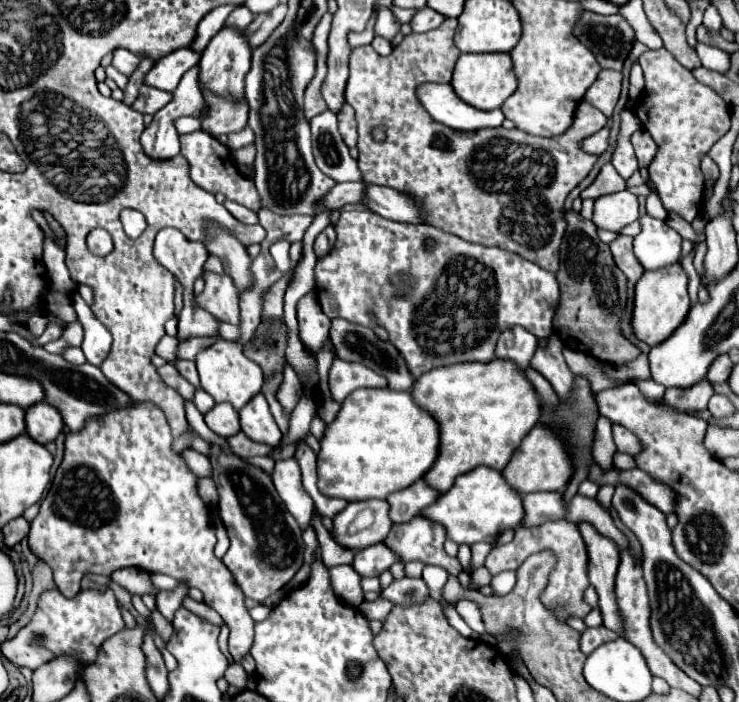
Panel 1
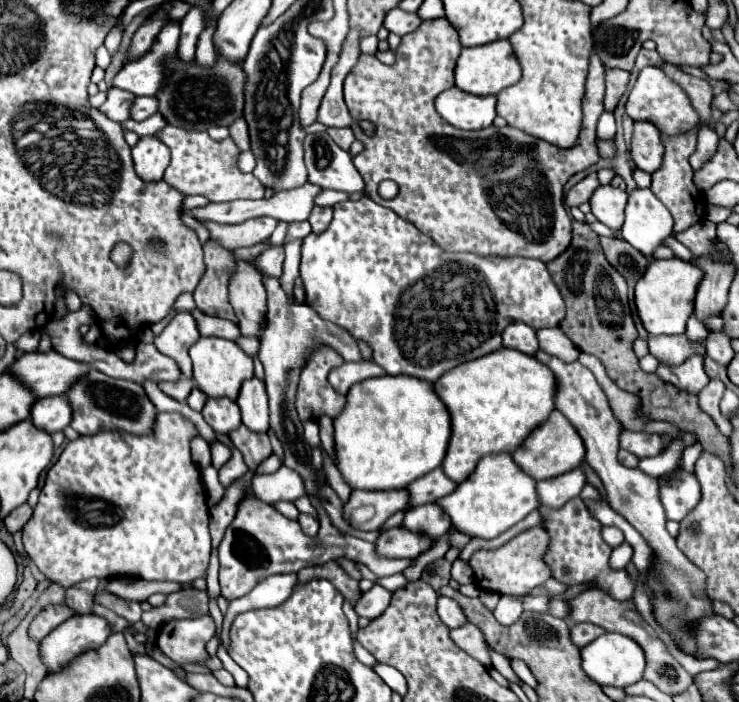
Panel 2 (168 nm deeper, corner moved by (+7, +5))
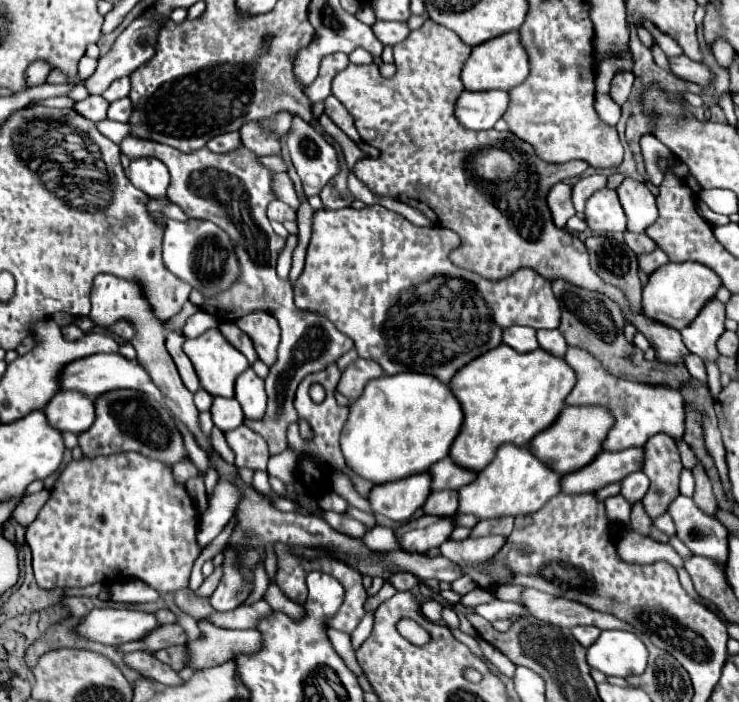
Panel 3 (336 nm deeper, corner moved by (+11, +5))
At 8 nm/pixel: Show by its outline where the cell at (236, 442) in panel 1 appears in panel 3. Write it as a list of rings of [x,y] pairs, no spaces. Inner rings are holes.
[[[242,424],[236,430],[226,432],[224,436],[226,436],[228,446],[236,454],[236,466],[238,468],[266,470],[268,446],[266,446],[266,440],[260,438],[260,434],[256,434],[246,424]]]

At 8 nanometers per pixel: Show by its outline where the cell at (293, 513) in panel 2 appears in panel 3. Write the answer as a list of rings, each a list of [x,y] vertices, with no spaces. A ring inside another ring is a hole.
[[[218,480],[214,492],[208,498],[208,506],[200,518],[200,544],[206,548],[226,526],[232,512],[236,510],[238,502],[242,500],[240,490],[234,488],[226,480]]]

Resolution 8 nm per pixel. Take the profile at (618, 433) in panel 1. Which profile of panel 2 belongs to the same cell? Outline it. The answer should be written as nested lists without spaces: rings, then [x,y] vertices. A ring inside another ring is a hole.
[[[622,432],[620,436],[620,446],[624,450],[630,450],[638,458],[648,458],[648,456],[658,456],[664,452],[662,438],[658,434],[648,434],[648,432]]]

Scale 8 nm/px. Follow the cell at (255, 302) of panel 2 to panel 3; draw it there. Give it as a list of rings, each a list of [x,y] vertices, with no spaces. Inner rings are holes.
[[[256,310],[236,320],[236,326],[252,338],[258,358],[270,366],[276,360],[276,346],[280,342],[276,318],[264,310]]]

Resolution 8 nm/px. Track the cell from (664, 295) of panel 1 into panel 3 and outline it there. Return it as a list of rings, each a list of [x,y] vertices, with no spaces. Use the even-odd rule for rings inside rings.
[[[668,262],[666,266],[660,266],[660,270],[650,274],[648,284],[642,290],[642,314],[644,316],[648,314],[648,318],[674,330],[682,330],[696,318],[696,314],[708,302],[708,298],[716,294],[720,284],[722,284],[720,276],[704,264]]]

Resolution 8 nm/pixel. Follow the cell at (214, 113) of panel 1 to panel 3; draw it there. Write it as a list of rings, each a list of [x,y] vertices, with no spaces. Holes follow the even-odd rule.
[[[248,122],[240,128],[240,140],[248,150],[252,150],[258,156],[280,154],[278,138],[268,138],[268,134],[264,134],[264,130],[256,126],[256,122]]]

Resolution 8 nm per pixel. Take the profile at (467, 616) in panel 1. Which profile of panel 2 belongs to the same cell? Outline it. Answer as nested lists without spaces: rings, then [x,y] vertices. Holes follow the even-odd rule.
[[[441,595],[438,597],[438,616],[448,628],[458,628],[466,622],[466,616],[460,606],[451,598]]]

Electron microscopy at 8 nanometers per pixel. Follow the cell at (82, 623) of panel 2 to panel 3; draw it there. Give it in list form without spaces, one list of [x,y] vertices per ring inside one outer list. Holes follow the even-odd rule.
[[[94,608],[76,624],[74,632],[86,640],[118,646],[144,638],[144,634],[156,626],[160,626],[158,620],[148,612],[126,608]]]

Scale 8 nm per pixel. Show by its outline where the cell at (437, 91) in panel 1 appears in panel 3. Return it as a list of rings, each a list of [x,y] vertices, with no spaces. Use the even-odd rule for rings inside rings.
[[[462,92],[454,102],[456,120],[468,130],[490,130],[508,108],[508,92]]]

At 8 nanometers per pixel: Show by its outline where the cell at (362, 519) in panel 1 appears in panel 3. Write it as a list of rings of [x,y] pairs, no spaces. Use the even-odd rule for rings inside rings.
[[[428,472],[416,478],[404,478],[404,482],[388,482],[374,486],[368,494],[372,514],[388,516],[396,522],[406,522],[426,502],[430,490]]]

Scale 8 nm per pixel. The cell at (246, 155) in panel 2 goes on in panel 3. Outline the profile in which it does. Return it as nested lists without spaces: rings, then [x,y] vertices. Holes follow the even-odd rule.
[[[260,156],[259,161],[276,173],[288,171],[287,164],[280,156]]]

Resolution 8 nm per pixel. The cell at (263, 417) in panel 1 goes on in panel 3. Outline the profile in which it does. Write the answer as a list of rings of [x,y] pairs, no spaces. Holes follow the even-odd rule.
[[[252,368],[240,374],[236,380],[236,400],[240,402],[246,420],[260,420],[266,412],[266,392],[264,380],[254,374]]]

